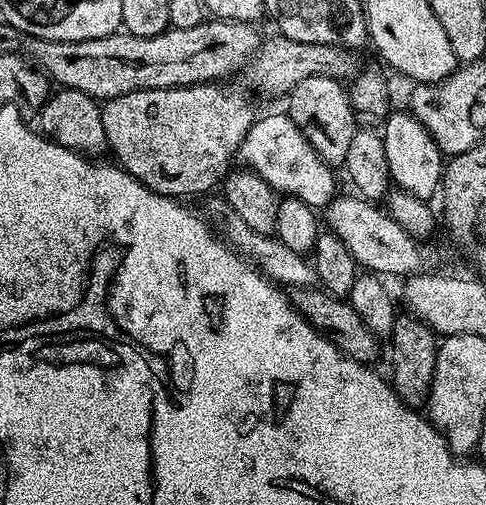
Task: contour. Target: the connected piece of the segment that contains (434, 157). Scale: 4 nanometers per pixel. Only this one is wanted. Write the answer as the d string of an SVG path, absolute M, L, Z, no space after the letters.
M406 109L388 113L381 126L381 135L384 142L385 157L388 161L390 181L398 189L411 192L413 196L431 200L440 193L443 180L445 155L433 136Z

